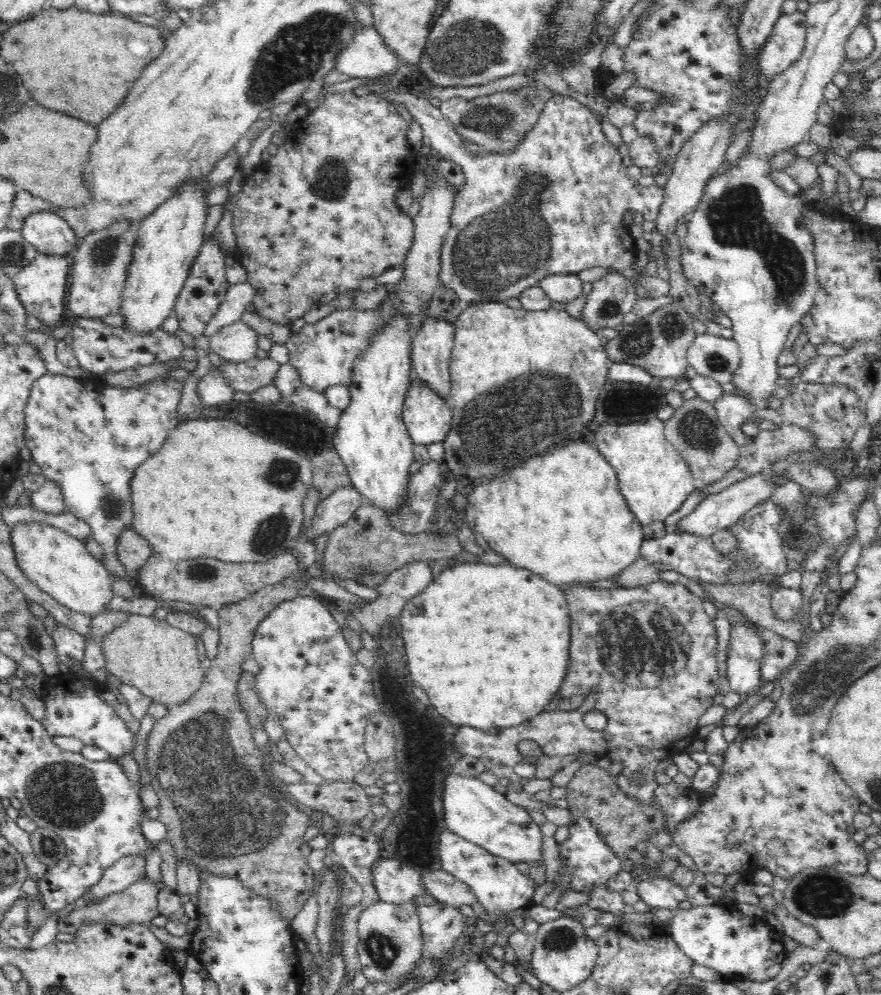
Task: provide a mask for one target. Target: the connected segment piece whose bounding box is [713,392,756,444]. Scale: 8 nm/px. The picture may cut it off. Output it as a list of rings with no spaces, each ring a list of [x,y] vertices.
[[[722,393],[714,402],[718,420],[722,423],[724,430],[730,434],[738,444],[746,444],[746,436],[741,429],[742,425],[748,421],[756,410],[755,405],[751,405],[744,397],[736,394]]]

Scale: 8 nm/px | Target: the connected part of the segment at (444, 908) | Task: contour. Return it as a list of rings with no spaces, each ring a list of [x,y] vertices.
[[[446,903],[417,906],[422,930],[422,954],[441,959],[460,936],[470,928],[469,918],[459,907]]]

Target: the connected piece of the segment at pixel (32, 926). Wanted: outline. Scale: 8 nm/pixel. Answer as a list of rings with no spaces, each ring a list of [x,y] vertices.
[[[28,875],[24,884],[22,884],[23,898],[27,902],[26,911],[26,929],[30,929],[32,933],[37,933],[48,922],[48,918],[53,915],[44,902],[44,897],[40,892],[39,879],[34,879],[32,875]]]

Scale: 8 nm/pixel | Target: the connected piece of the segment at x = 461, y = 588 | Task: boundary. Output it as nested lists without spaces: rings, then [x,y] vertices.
[[[482,560],[478,562],[465,562],[459,564],[452,564],[452,566],[447,566],[444,568],[439,576],[436,576],[432,580],[432,583],[423,590],[418,592],[418,596],[411,598],[401,610],[399,614],[399,618],[401,621],[401,636],[405,642],[405,654],[408,654],[407,670],[410,670],[412,674],[409,674],[411,678],[414,678],[414,682],[420,686],[420,688],[424,688],[426,690],[426,694],[428,694],[428,698],[430,698],[430,702],[434,704],[434,708],[444,716],[444,718],[448,718],[453,725],[457,727],[461,726],[473,726],[474,728],[479,728],[482,730],[488,730],[489,728],[496,727],[498,729],[504,727],[511,727],[511,726],[518,726],[522,724],[522,722],[531,719],[534,715],[541,713],[544,711],[544,707],[548,704],[548,700],[556,694],[556,690],[558,690],[558,686],[560,686],[560,682],[562,682],[562,678],[564,678],[564,674],[566,674],[566,666],[568,666],[568,644],[570,644],[571,639],[571,620],[570,620],[570,613],[568,610],[568,601],[566,600],[564,590],[560,590],[561,587],[558,585],[550,584],[550,582],[546,582],[542,576],[538,576],[538,574],[532,574],[531,570],[527,568],[520,568],[518,566],[514,566],[512,564],[503,564],[503,565],[492,565],[486,563]]]

